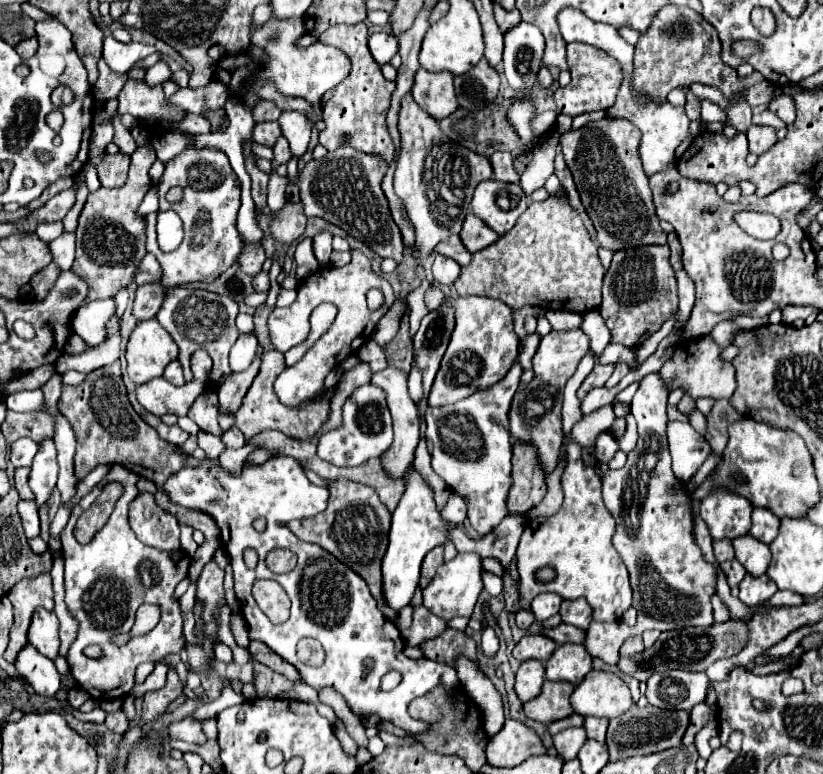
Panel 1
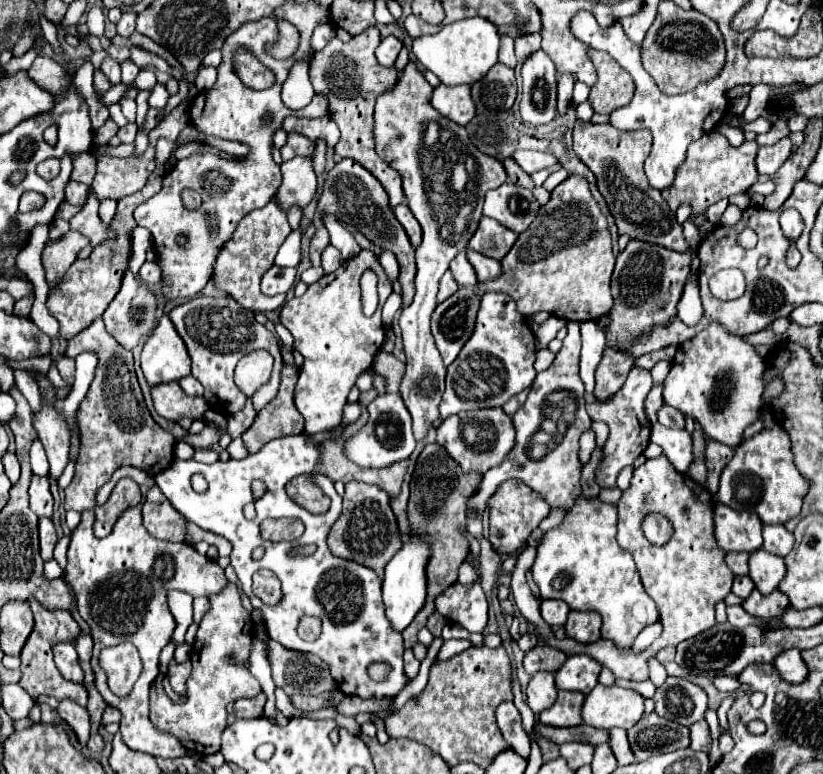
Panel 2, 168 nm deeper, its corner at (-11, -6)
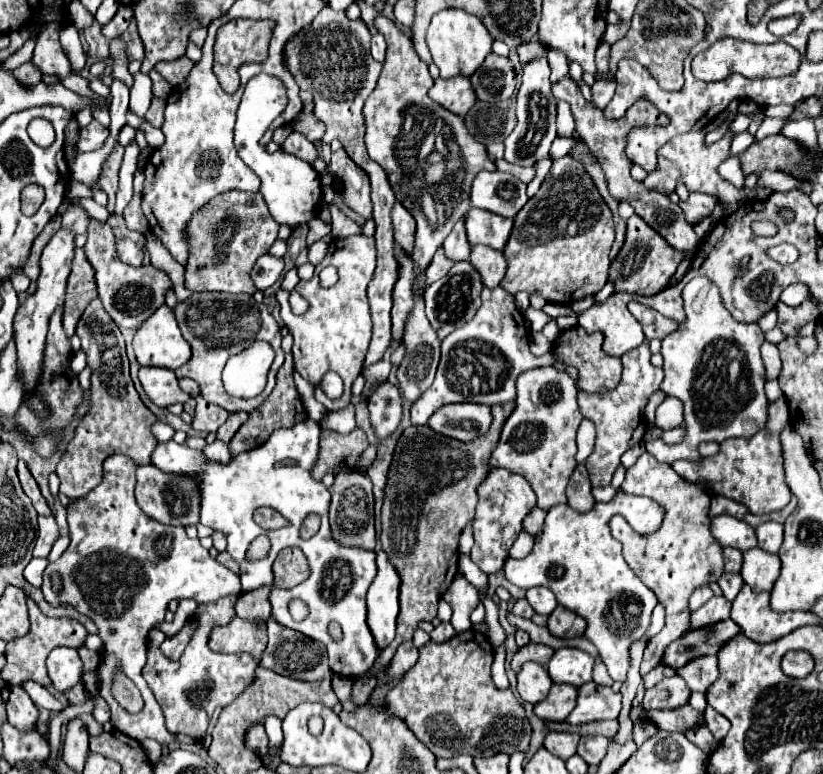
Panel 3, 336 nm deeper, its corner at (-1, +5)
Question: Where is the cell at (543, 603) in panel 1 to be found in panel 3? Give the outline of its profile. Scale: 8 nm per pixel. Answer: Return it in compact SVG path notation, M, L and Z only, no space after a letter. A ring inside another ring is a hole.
M545 587L527 589L527 601L535 609L535 613L541 613L541 615L551 615L553 609L557 607L557 599L555 599L553 591L549 591Z

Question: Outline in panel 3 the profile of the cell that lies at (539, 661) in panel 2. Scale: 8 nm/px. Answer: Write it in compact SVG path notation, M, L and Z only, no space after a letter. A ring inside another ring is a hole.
M529 643L529 645L521 647L521 649L513 655L513 659L511 659L511 669L517 673L517 671L521 669L521 665L527 663L527 661L535 661L535 663L539 663L539 665L545 667L545 665L549 663L551 655L553 655L553 649L551 649L551 647L539 645L539 643Z

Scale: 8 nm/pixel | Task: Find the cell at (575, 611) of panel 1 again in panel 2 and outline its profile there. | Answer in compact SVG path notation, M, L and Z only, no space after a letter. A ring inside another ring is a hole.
M571 612L565 624L567 636L579 642L595 642L601 636L601 618L591 612Z

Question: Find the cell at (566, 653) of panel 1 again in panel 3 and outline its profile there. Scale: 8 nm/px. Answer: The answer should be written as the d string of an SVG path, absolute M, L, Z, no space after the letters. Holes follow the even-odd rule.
M563 647L557 649L553 659L547 665L547 671L553 679L553 683L569 683L575 687L581 687L583 683L593 681L591 671L593 671L593 657L581 649L571 649Z

